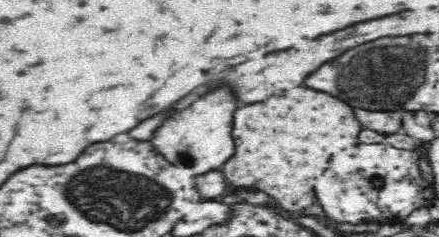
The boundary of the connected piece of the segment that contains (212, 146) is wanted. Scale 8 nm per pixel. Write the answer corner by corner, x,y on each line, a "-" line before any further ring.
209,94
209,98
199,98
177,118
165,122
165,126
153,136
153,146
175,166
187,168
191,176
207,174
211,170
221,168
229,158
233,158
233,136
231,136
231,120
233,120
233,98
229,94

